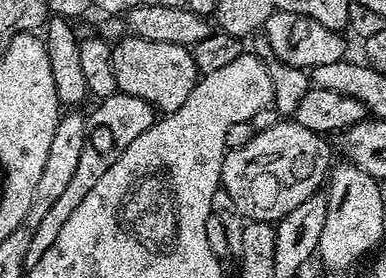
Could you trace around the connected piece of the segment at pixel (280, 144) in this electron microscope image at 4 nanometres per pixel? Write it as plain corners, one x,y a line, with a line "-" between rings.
293,121
276,122
270,129
255,131
247,143
231,146
222,162
220,187
227,191
247,221
277,224
296,205
319,194
332,170
330,147
323,136

